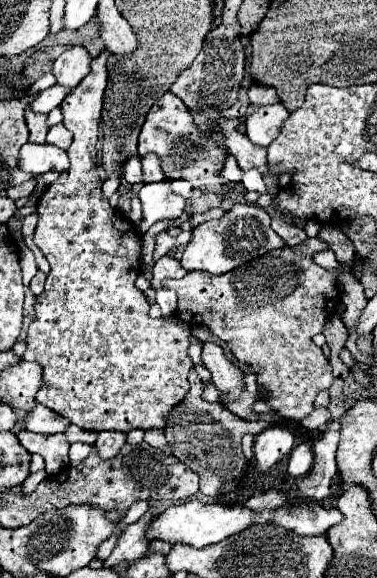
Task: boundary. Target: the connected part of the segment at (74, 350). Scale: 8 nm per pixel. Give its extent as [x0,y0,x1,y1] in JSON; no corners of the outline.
[24,49,194,431]

